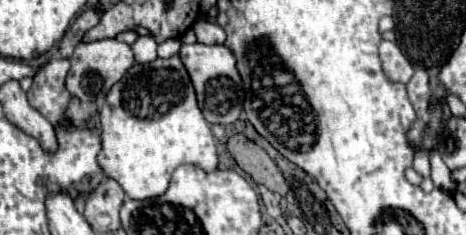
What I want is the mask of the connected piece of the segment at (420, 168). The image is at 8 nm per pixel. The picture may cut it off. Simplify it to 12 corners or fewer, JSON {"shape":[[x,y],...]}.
{"shape":[[414,154],[413,168],[422,177],[430,177],[429,154]]}

